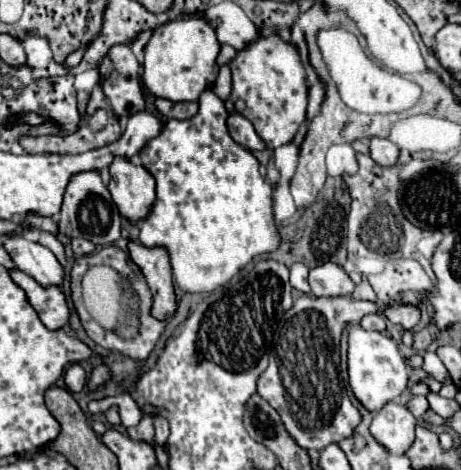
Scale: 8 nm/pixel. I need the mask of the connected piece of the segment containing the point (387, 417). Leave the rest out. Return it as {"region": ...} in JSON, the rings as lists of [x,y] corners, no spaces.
{"region":[[[387,402],[371,422],[371,434],[381,442],[391,454],[403,454],[413,444],[417,418],[401,402]]]}

